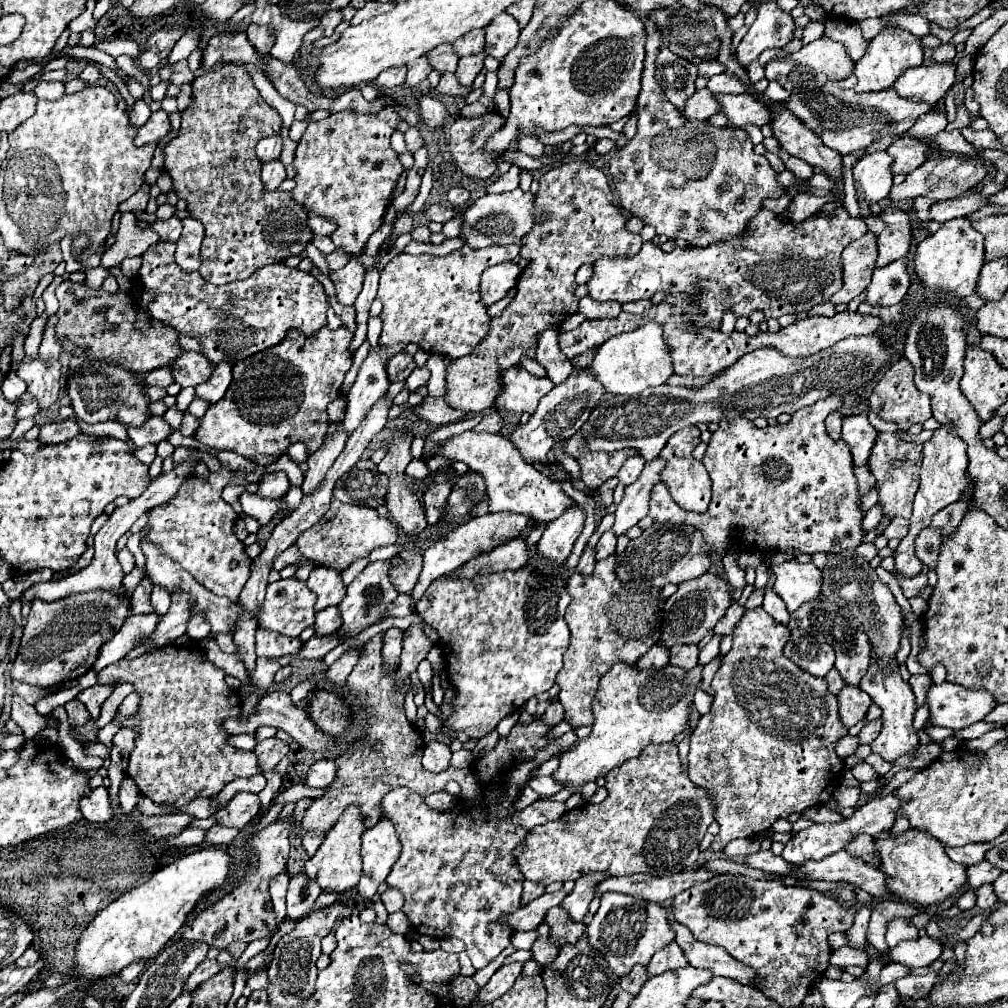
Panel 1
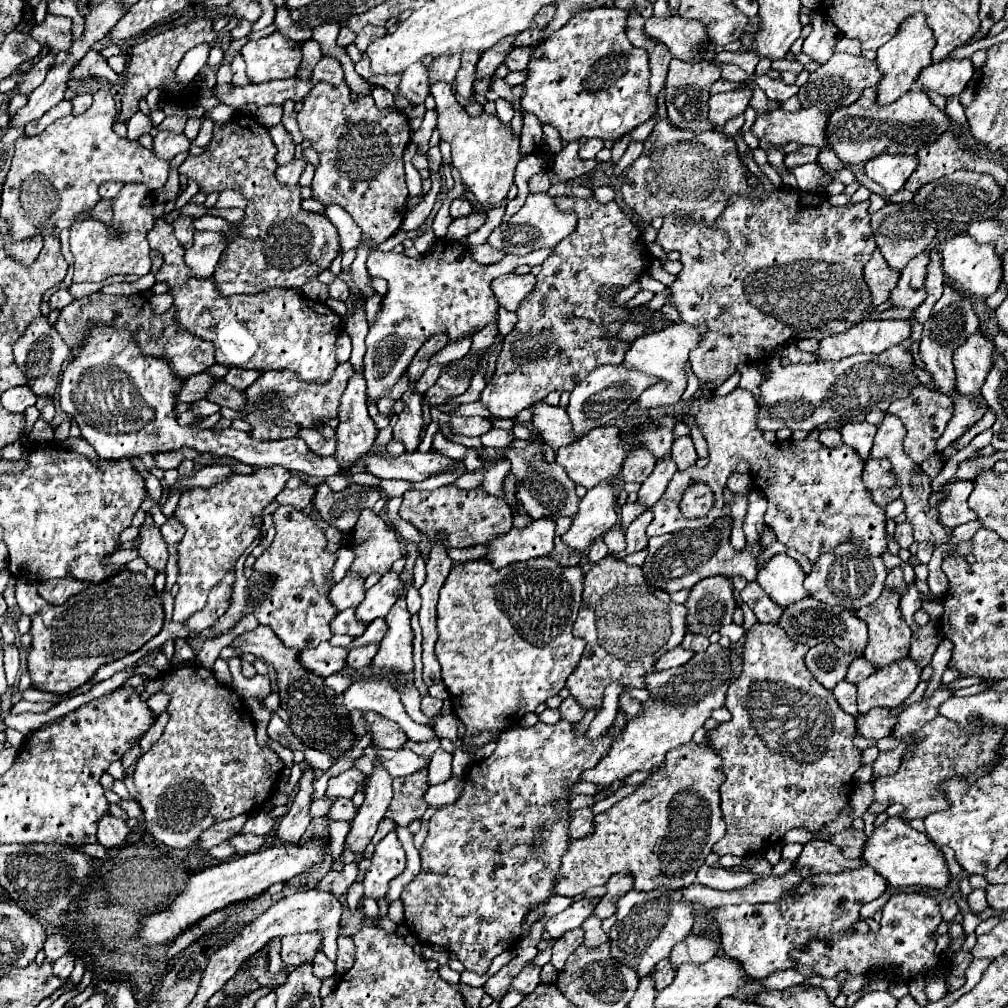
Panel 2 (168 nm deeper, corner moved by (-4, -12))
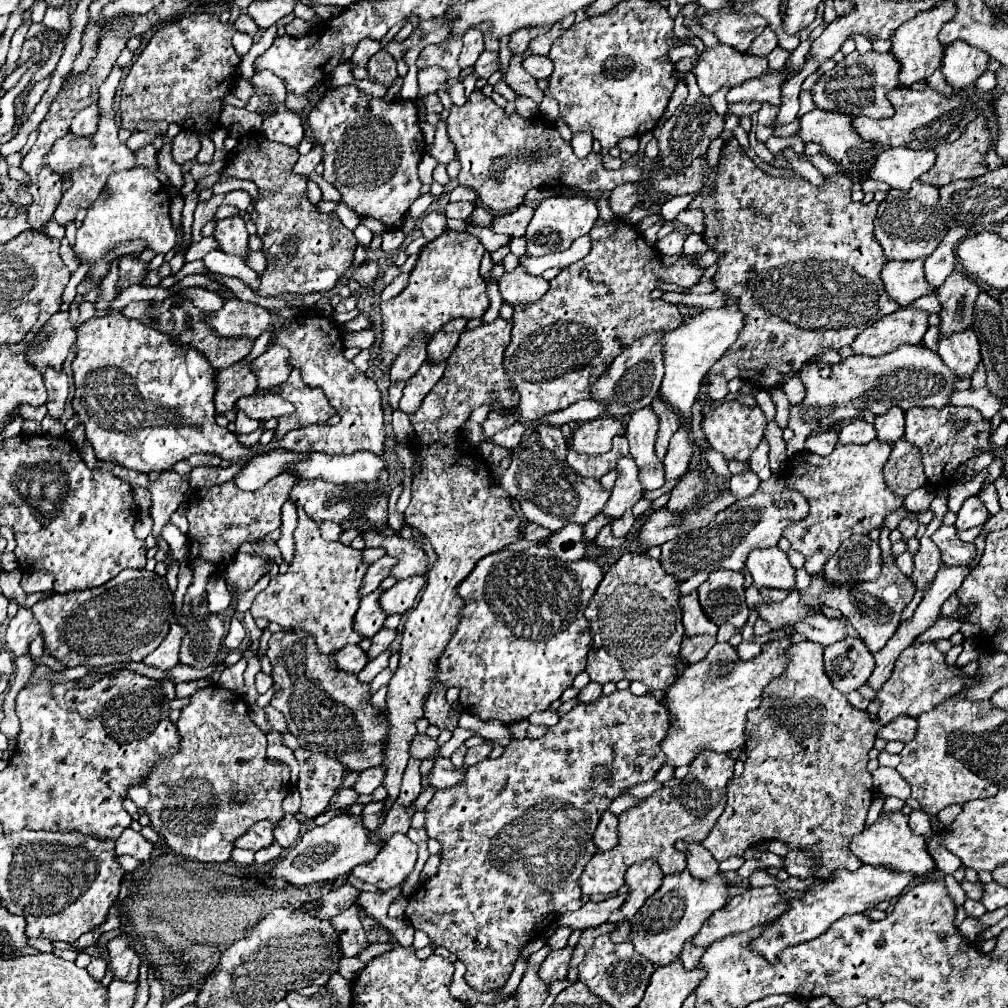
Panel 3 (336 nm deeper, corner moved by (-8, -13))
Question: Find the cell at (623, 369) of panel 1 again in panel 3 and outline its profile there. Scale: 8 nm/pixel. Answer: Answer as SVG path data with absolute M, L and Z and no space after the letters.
M730 306L730 308L718 308L718 310L704 310L702 314L694 316L692 320L686 320L680 328L670 330L662 338L666 374L662 380L660 396L674 410L678 410L688 424L692 422L690 408L698 398L702 378L712 368L712 364L724 354L724 350L728 350L734 344L742 326L744 322L742 322L740 310L736 306Z

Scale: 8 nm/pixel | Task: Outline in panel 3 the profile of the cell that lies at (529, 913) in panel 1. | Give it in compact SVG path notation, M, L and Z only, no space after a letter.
M620 892L618 896L606 898L602 902L586 902L580 910L576 912L568 912L564 916L560 916L558 920L558 928L562 926L570 926L572 930L586 930L590 926L600 926L608 920L608 916L620 908L620 904L624 902L624 892Z

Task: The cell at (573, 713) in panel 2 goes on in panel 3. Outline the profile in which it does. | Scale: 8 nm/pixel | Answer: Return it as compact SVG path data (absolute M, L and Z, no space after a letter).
M588 684L588 686L584 686L582 690L580 690L580 694L576 696L576 700L580 702L580 704L590 704L590 702L594 702L594 700L598 700L602 696L602 686L600 684Z

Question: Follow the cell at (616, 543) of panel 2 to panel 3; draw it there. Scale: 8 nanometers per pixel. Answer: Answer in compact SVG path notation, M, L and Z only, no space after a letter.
M628 510L620 520L616 520L616 522L612 524L612 534L614 534L614 538L624 538L624 536L630 532L632 524L634 524L634 516L632 516L630 510Z

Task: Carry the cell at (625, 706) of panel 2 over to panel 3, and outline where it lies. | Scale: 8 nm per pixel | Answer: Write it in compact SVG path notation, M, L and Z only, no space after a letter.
M616 690L610 696L606 698L602 696L592 704L578 704L568 714L564 714L556 726L548 728L548 732L542 738L524 738L524 740L512 738L512 742L504 748L504 754L500 758L496 760L486 758L466 770L462 784L436 790L430 804L426 806L428 810L426 832L430 838L442 844L440 866L438 866L438 874L424 880L420 888L410 896L406 916L416 930L426 932L434 944L448 948L458 956L458 960L466 964L466 982L472 988L476 988L478 992L502 988L514 968L518 950L528 940L540 936L544 928L548 928L554 922L556 916L562 916L564 912L580 908L580 886L576 886L576 880L584 870L584 864L592 858L592 852L596 852L596 846L592 844L592 828L596 828L596 820L600 820L600 812L608 810L608 804L624 788L654 778L658 768L664 764L664 756L660 756L660 748L658 748L660 740L664 738L664 732L668 732L668 712L664 710L662 702L658 702L654 696L634 696L630 690L622 690L622 692Z

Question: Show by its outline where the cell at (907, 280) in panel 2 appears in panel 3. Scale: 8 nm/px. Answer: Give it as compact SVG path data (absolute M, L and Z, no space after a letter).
M952 228L944 240L938 244L938 248L924 260L924 278L926 282L936 290L944 284L944 280L954 270L954 244L960 242L960 238L966 236L966 228Z

